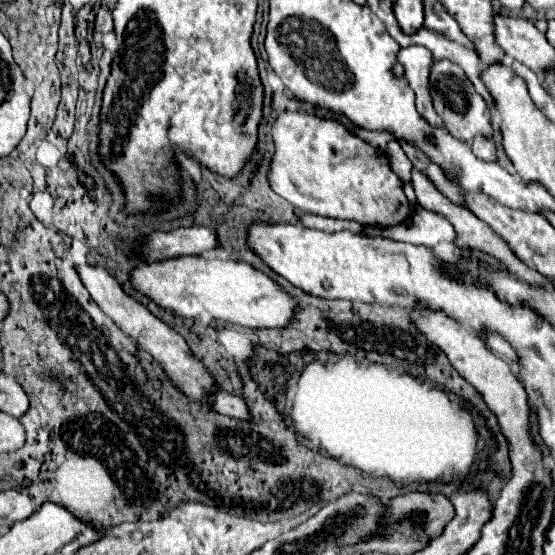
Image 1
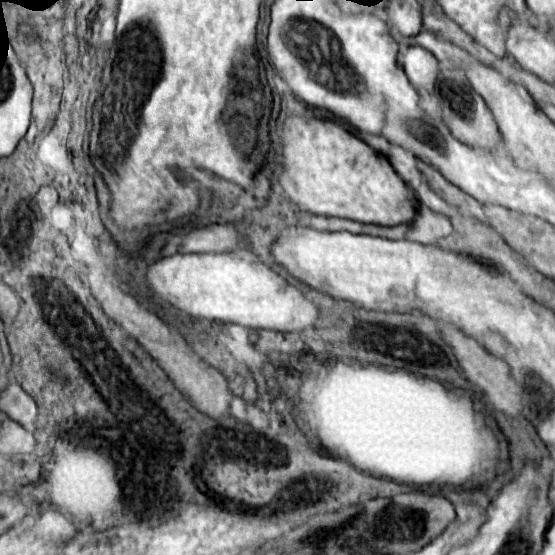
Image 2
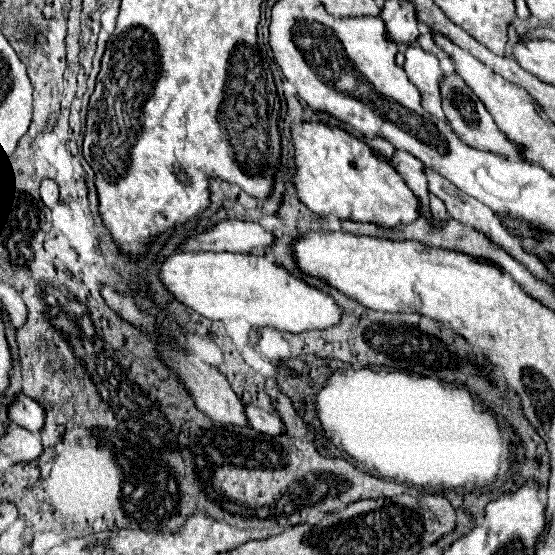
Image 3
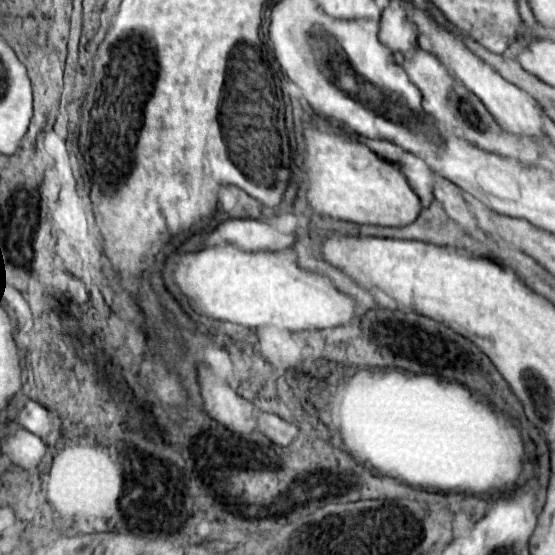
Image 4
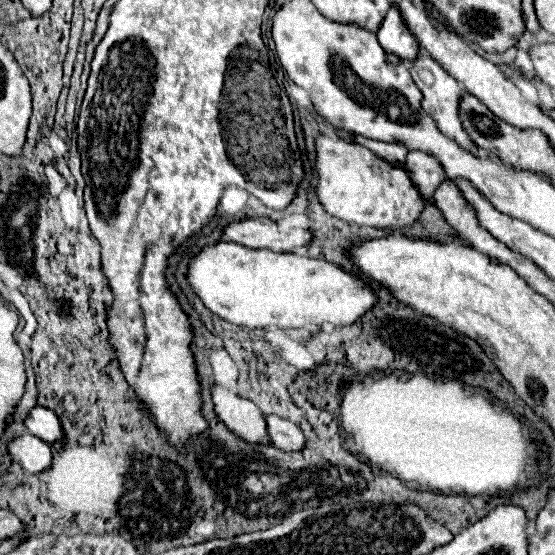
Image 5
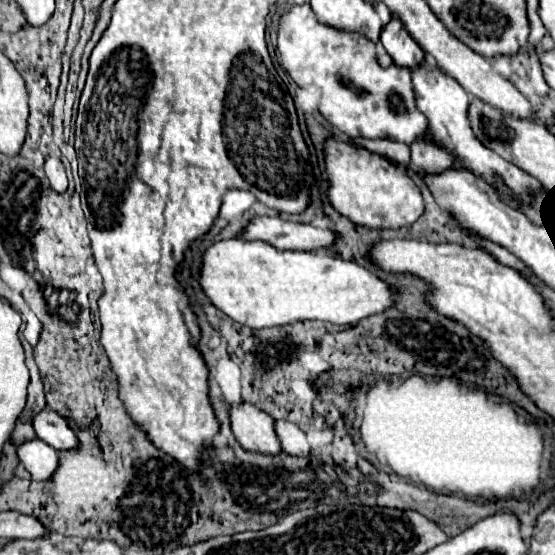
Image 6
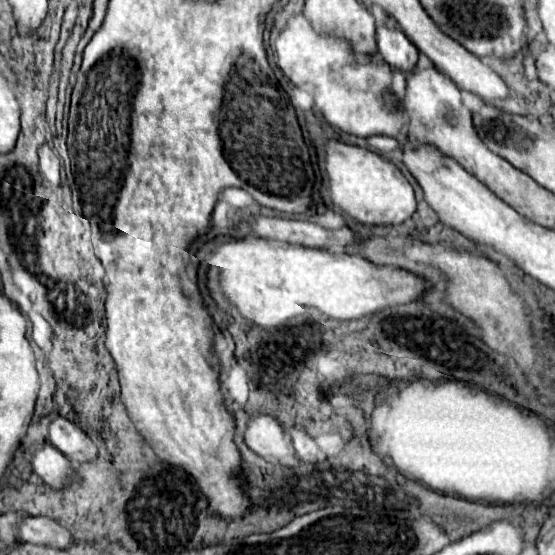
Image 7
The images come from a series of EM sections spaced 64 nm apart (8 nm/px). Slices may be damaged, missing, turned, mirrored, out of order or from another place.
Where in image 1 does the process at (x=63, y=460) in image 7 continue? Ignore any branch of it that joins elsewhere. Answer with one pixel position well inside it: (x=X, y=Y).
(x=6, y=435)

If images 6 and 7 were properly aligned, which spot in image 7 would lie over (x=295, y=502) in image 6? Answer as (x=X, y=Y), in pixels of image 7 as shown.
(x=302, y=505)

